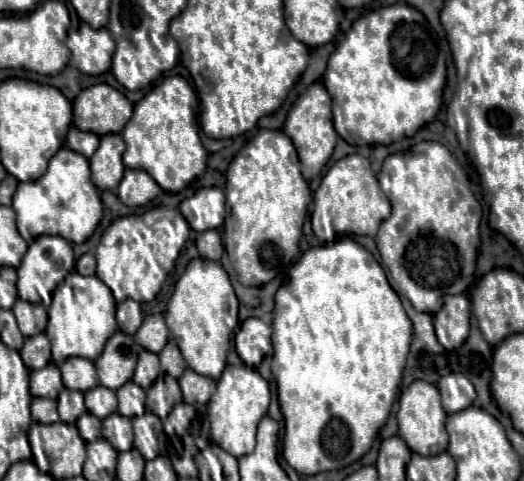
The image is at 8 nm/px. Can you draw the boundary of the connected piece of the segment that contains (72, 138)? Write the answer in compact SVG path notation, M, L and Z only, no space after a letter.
M73 126L67 134L67 148L85 158L93 156L93 152L97 150L97 144L99 144L99 136L93 132L81 132L79 128Z

